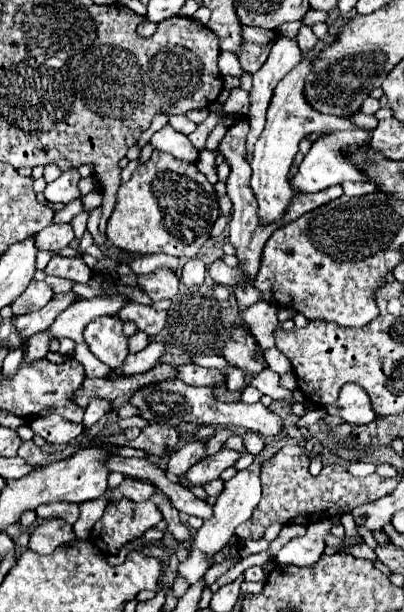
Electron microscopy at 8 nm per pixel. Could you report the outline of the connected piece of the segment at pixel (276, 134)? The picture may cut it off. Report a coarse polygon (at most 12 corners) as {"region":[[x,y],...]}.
{"region":[[311,54],[277,84],[253,152],[261,226],[295,196],[287,174],[313,130],[357,128],[319,114],[301,90]]}

